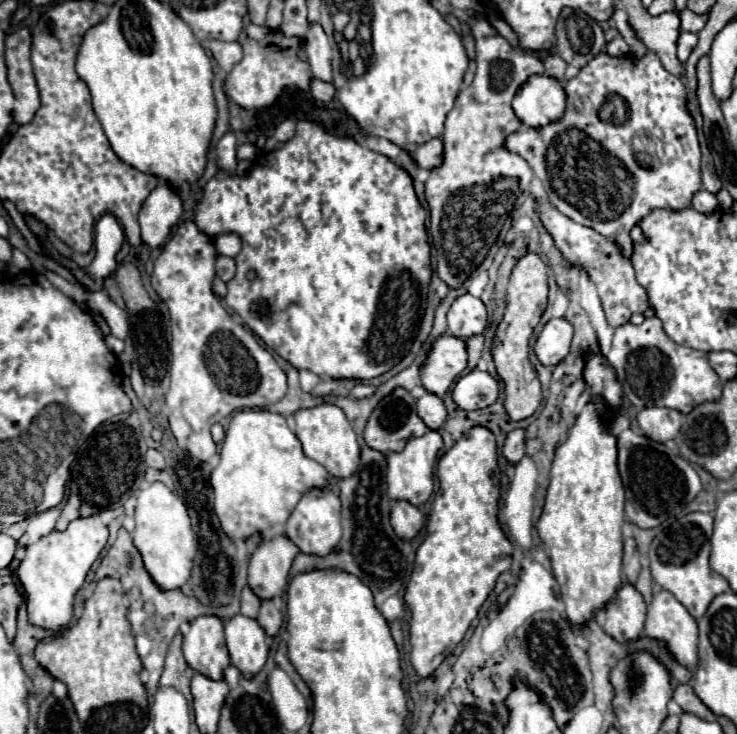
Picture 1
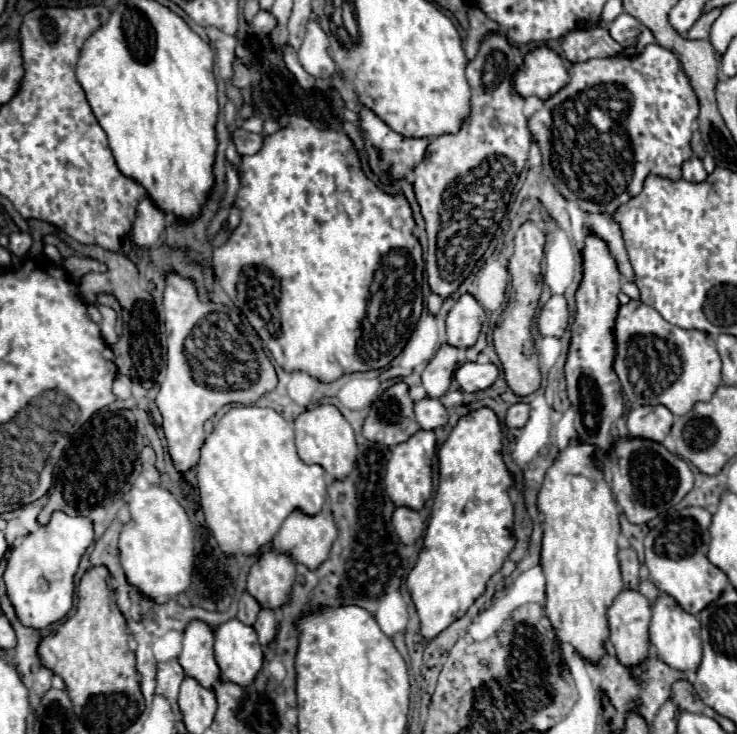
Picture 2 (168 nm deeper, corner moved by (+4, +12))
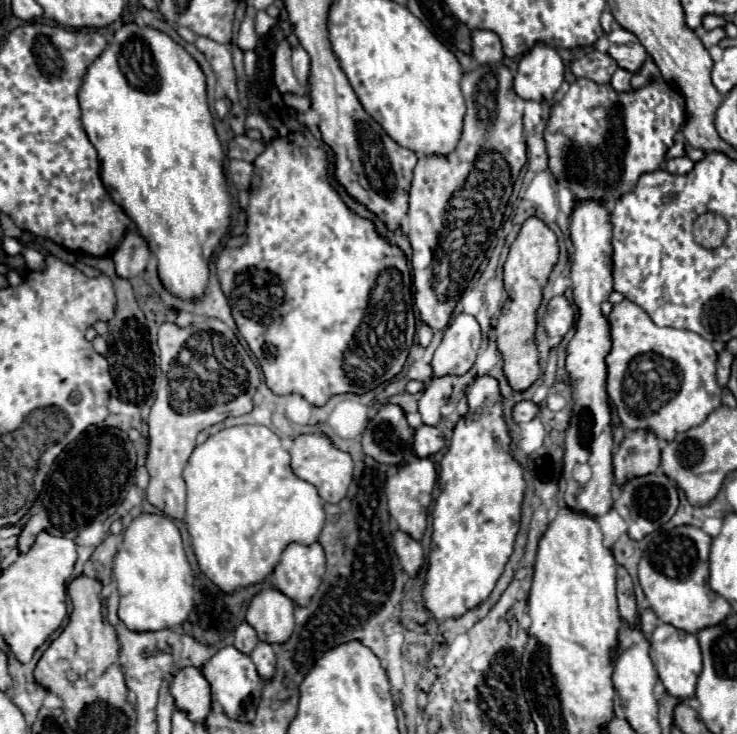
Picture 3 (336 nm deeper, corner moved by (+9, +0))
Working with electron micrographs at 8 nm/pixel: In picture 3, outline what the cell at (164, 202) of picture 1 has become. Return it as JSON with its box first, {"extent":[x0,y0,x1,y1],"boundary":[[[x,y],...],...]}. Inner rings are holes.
{"extent":[113,228,151,278],"boundary":[[[131,228],[125,234],[125,240],[117,248],[117,252],[113,252],[117,274],[125,276],[125,278],[139,276],[145,270],[149,256],[151,256],[151,250],[149,250],[145,238],[139,234],[137,228]]]}

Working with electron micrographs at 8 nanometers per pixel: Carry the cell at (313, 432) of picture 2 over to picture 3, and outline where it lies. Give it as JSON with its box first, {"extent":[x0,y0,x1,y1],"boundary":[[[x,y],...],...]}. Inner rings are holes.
{"extent":[289,432,353,504],"boundary":[[[315,432],[315,434],[297,436],[293,440],[289,454],[291,454],[291,468],[293,468],[295,476],[311,482],[319,490],[319,496],[325,502],[335,504],[345,498],[345,492],[353,480],[353,460],[347,452],[335,448],[335,444],[331,442],[331,438],[327,434]]]}

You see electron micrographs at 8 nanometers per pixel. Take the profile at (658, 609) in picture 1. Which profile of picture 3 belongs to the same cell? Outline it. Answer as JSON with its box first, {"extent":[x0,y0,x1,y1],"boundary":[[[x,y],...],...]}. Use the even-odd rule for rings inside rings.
{"extent":[651,622,701,698],"boundary":[[[661,622],[653,634],[651,634],[651,658],[655,662],[659,680],[663,682],[665,690],[671,696],[677,698],[689,698],[695,694],[695,684],[697,684],[697,676],[701,672],[701,650],[697,644],[697,636],[695,634],[685,634],[683,630]]]}

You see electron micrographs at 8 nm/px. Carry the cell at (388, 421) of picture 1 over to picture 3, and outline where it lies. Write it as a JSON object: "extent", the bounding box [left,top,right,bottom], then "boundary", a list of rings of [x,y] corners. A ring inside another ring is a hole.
{"extent":[363,404,413,464],"boundary":[[[385,404],[363,432],[363,452],[381,464],[403,462],[405,446],[413,438],[413,428],[405,420],[405,412],[397,404]]]}

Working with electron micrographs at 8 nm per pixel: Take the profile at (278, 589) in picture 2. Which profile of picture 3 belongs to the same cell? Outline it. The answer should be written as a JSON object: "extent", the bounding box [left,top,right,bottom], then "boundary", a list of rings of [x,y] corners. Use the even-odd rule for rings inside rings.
{"extent":[245,588,295,644],"boundary":[[[263,588],[257,592],[247,608],[245,620],[253,624],[259,640],[265,640],[269,644],[273,642],[285,642],[295,626],[293,620],[293,600],[287,598],[277,588]]]}

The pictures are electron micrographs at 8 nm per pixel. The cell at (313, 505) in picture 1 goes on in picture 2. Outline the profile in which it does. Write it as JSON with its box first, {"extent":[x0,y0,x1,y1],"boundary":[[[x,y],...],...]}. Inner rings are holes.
{"extent":[272,510,338,570],"boundary":[[[322,510],[316,516],[292,512],[280,532],[272,540],[272,548],[292,556],[296,564],[314,570],[326,560],[338,530],[330,512]]]}

